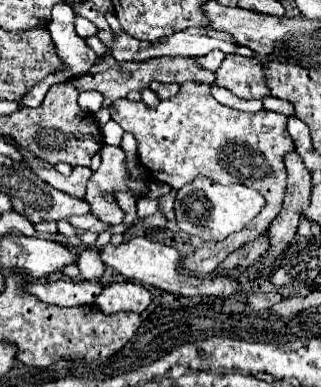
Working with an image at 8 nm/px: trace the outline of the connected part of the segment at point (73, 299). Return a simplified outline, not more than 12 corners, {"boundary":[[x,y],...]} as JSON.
{"boundary":[[90,281],[28,283],[44,303],[92,305],[102,285]]}

